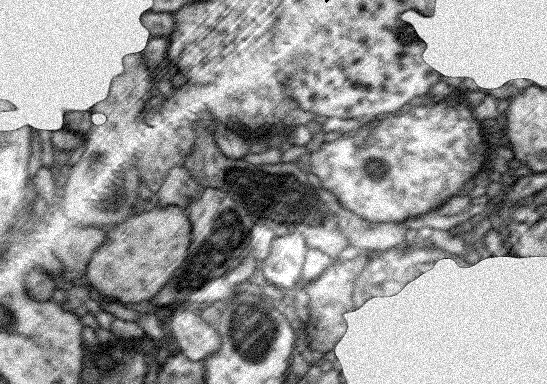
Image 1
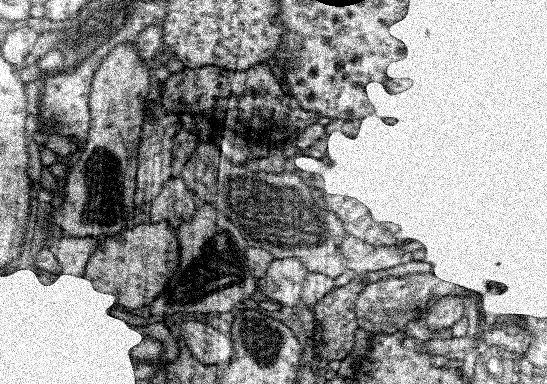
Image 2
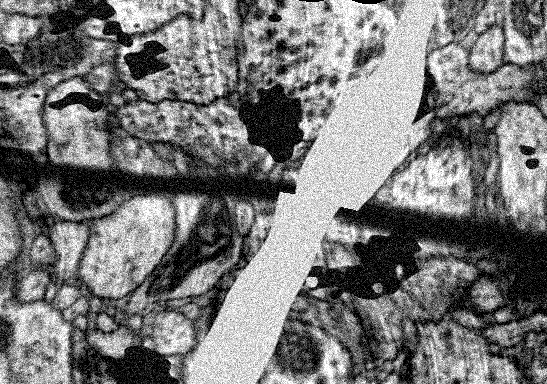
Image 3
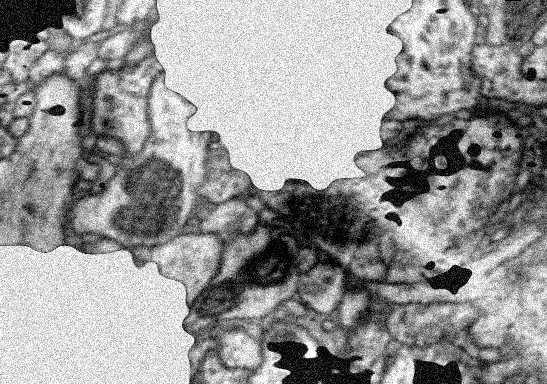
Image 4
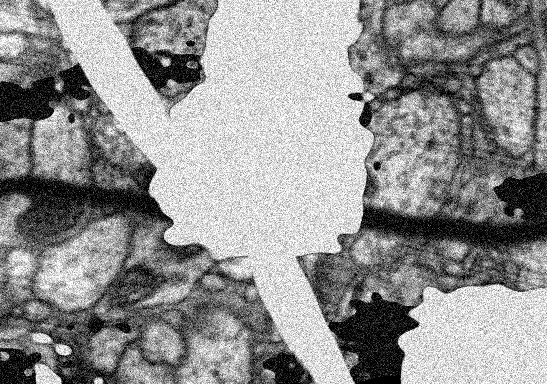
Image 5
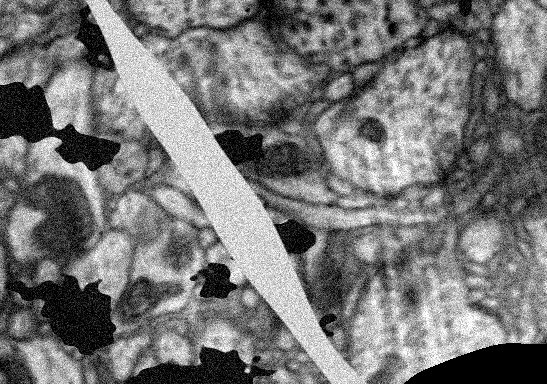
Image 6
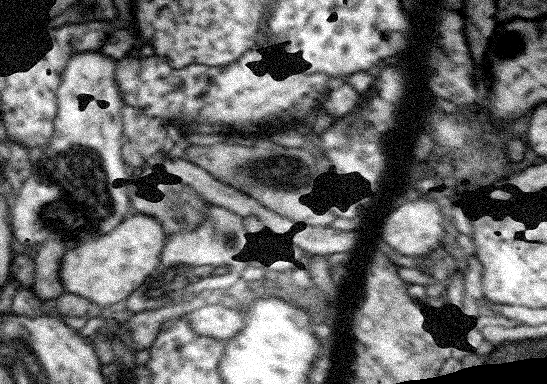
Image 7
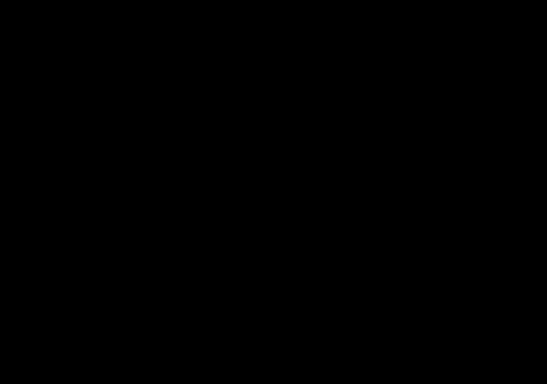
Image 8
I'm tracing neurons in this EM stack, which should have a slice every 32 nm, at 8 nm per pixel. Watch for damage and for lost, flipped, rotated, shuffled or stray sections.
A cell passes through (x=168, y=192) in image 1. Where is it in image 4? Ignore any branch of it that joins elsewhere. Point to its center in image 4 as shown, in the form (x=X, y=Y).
(x=231, y=219)

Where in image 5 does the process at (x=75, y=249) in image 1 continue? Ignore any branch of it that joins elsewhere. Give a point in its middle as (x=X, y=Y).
(x=21, y=264)

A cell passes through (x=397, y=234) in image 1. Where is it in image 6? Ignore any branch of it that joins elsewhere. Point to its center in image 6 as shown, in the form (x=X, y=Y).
(x=365, y=197)

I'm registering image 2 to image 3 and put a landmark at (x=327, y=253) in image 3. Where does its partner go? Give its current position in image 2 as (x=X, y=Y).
(x=306, y=281)

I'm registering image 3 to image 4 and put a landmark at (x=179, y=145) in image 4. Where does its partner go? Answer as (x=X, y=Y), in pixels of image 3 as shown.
(x=78, y=151)

